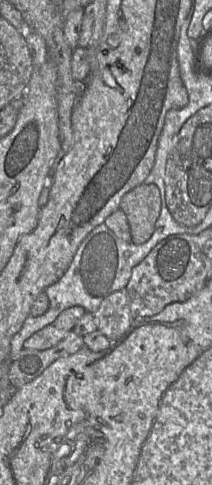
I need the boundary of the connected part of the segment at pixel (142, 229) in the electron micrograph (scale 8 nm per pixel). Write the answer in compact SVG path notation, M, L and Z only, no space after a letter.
M147 183L136 186L122 197L120 209L129 222L132 242L145 243L152 236L161 211L158 186Z

